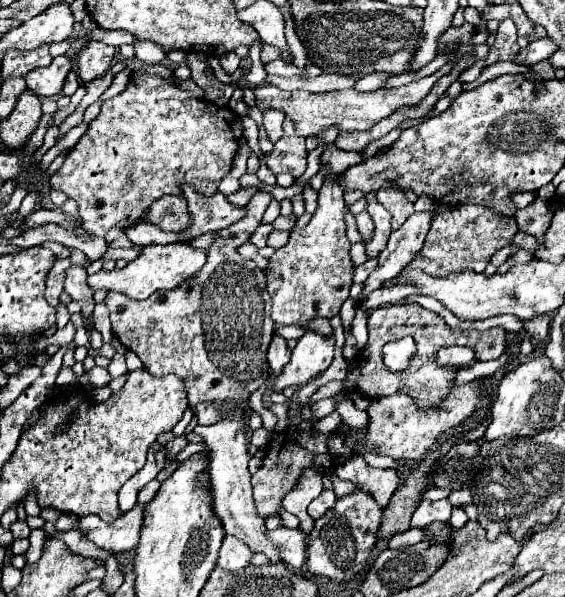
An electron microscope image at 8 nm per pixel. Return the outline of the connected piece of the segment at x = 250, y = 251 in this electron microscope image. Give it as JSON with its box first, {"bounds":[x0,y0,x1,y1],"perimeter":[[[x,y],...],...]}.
{"bounds":[238,241,268,272],"perimeter":[[[250,241],[240,246],[238,252],[243,258],[255,261],[258,268],[262,268],[262,270],[266,272],[266,268],[268,268],[268,260],[259,254],[258,248],[256,248]]]}

